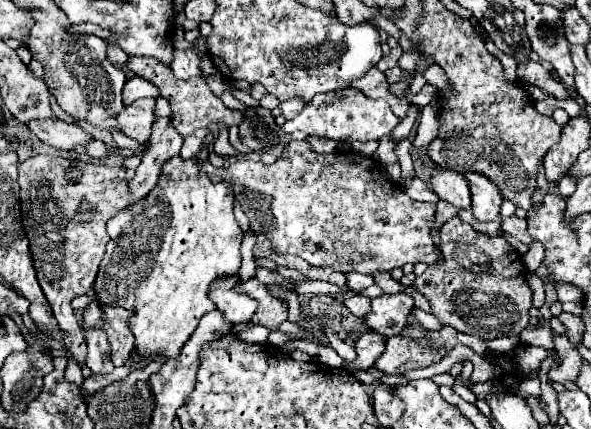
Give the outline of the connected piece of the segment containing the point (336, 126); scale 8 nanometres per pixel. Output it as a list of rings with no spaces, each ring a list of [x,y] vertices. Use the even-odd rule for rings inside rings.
[[[347,87],[341,91],[315,95],[297,117],[285,121],[283,131],[287,131],[287,133],[303,131],[303,133],[315,135],[315,137],[327,137],[327,139],[335,139],[335,141],[353,143],[353,141],[381,139],[381,135],[391,133],[391,129],[397,123],[399,123],[397,115],[389,109],[389,105],[385,101],[369,99],[359,89]]]

